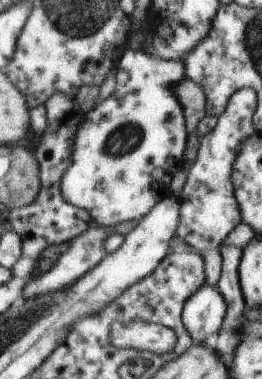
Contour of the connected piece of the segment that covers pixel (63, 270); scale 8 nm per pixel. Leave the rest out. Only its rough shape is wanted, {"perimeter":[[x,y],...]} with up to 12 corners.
{"perimeter":[[93,224],[69,242],[22,297],[68,290],[106,255],[113,226]]}

